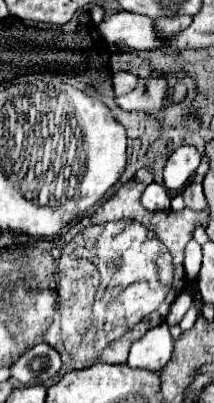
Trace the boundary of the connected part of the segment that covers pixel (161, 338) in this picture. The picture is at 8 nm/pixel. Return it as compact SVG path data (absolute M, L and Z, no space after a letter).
M160 324L156 328L150 328L142 338L138 338L128 356L128 364L132 368L144 368L144 370L162 370L172 354L172 338L168 332L168 324Z

